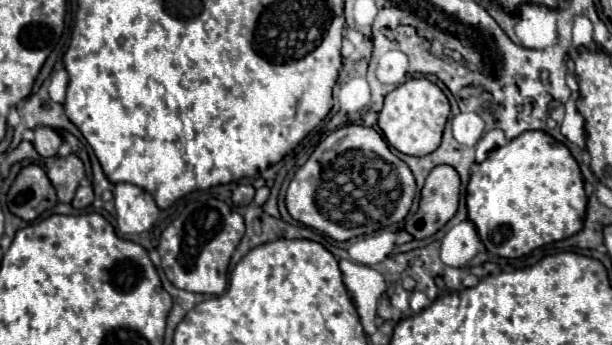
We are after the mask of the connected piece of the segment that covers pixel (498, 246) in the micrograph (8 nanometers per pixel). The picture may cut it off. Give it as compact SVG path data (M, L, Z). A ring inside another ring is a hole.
M528 130L506 146L492 150L470 176L466 194L468 218L476 224L486 250L504 258L530 254L544 244L580 232L586 204L578 162L562 142L542 130Z

